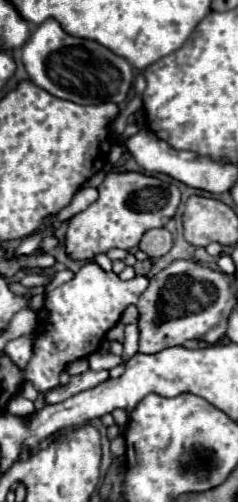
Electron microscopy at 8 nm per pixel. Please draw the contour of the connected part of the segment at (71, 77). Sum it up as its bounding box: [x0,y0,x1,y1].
[23,20,133,104]

